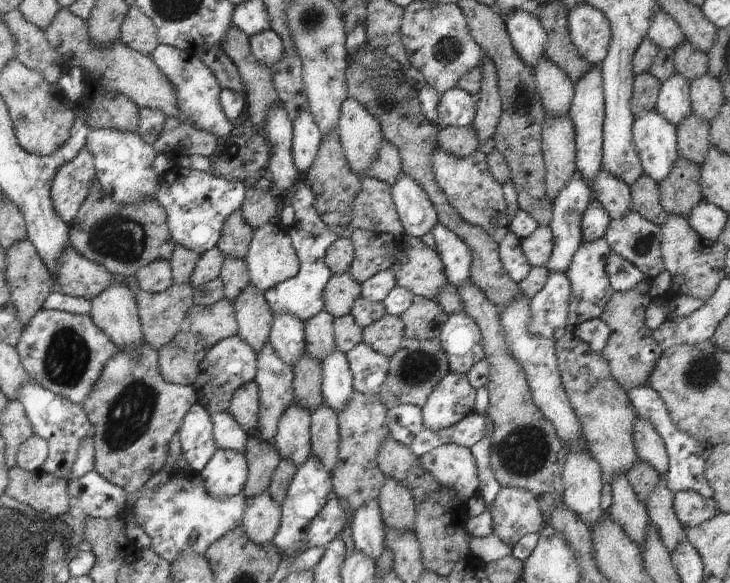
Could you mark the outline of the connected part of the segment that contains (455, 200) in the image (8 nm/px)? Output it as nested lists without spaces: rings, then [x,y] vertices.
[[[436,146],[431,159],[435,179],[445,192],[448,202],[466,222],[479,226],[494,236],[495,241],[499,244],[510,232],[508,230],[510,220],[503,195],[503,186],[496,182],[496,179],[490,174],[486,157],[480,148],[470,156],[458,158]]]

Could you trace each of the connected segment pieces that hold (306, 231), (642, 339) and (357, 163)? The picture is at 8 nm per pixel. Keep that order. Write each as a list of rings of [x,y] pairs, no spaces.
[[[302,179],[291,194],[291,206],[296,210],[296,220],[289,226],[289,235],[299,260],[299,271],[288,280],[268,289],[263,295],[272,314],[290,313],[303,323],[325,310],[323,290],[333,275],[326,268],[324,258],[328,247],[336,242],[338,236],[330,231],[328,225],[314,210],[314,193]]]
[[[647,280],[640,281],[633,289],[624,292],[613,291],[610,302],[599,316],[610,329],[610,336],[601,354],[602,358],[608,362],[612,376],[624,390],[631,386],[646,385],[649,374],[663,353],[663,348],[656,342],[652,331],[645,323],[645,312],[652,300]]]
[[[348,97],[342,103],[336,129],[350,168],[359,178],[364,176],[384,140],[380,123],[363,104]]]

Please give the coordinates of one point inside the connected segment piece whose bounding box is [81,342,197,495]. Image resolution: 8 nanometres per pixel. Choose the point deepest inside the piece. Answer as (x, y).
(134, 412)

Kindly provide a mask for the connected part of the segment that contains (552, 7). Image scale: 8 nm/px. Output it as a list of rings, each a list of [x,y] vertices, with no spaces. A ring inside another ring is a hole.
[[[554,1],[542,7],[538,18],[548,35],[545,57],[559,66],[573,83],[577,83],[584,73],[596,65],[585,61],[584,57],[578,54],[569,36],[567,15],[564,4],[561,1]]]

